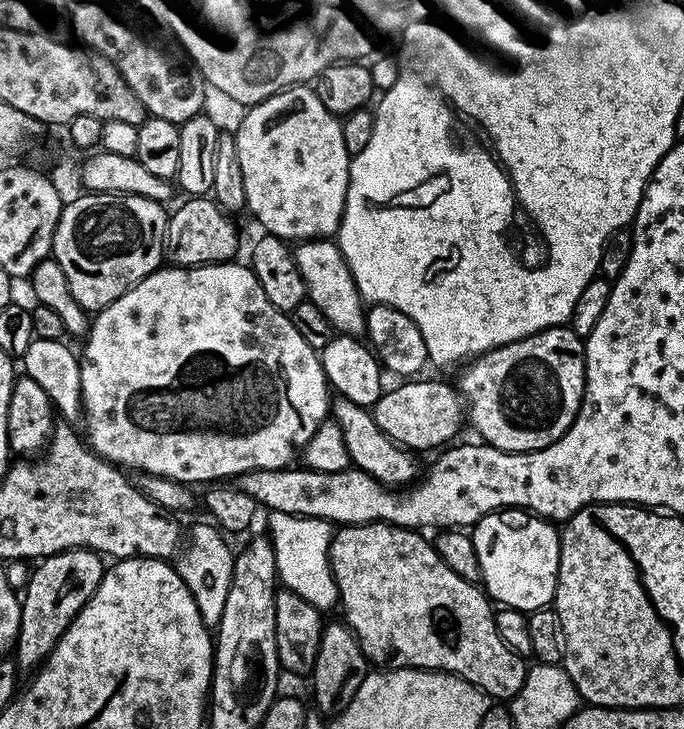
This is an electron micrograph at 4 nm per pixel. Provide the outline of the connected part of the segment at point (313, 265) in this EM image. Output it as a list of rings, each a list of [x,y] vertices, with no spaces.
[[[335,239],[306,240],[297,243],[294,248],[294,262],[298,262],[298,270],[302,274],[307,303],[318,306],[318,310],[326,314],[326,318],[337,333],[357,338],[363,337],[366,332],[366,304],[360,298],[358,286],[350,274],[350,266]]]

